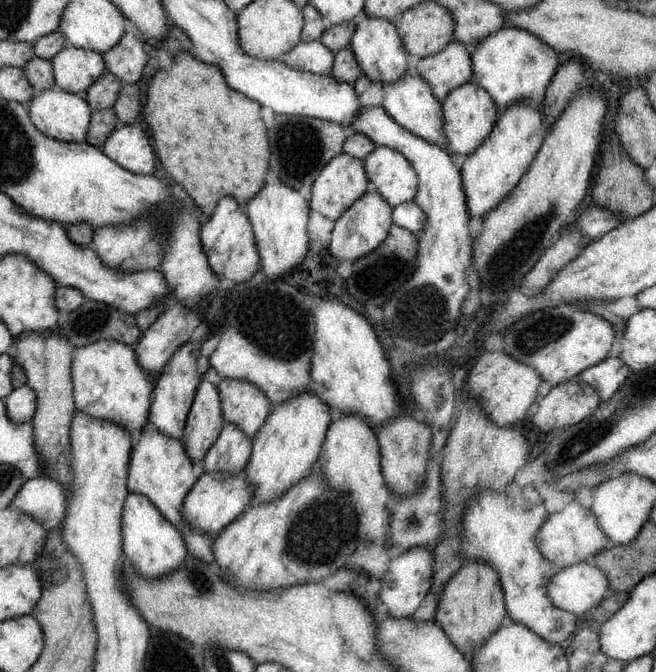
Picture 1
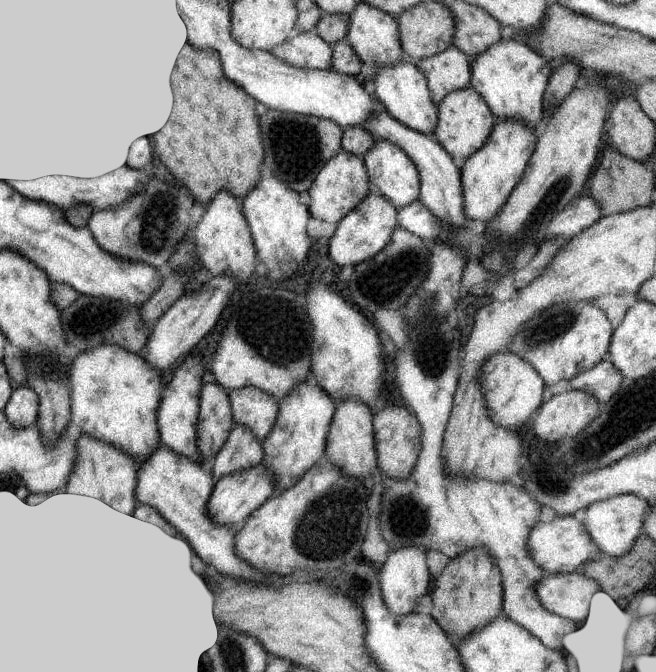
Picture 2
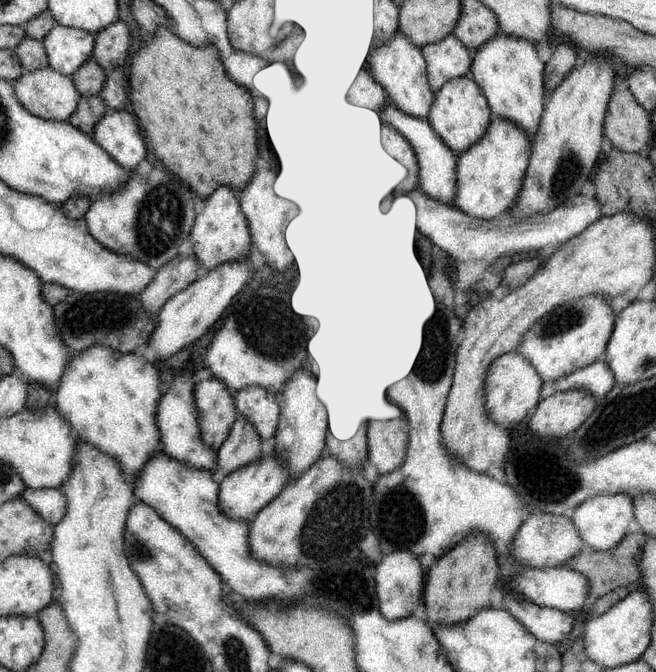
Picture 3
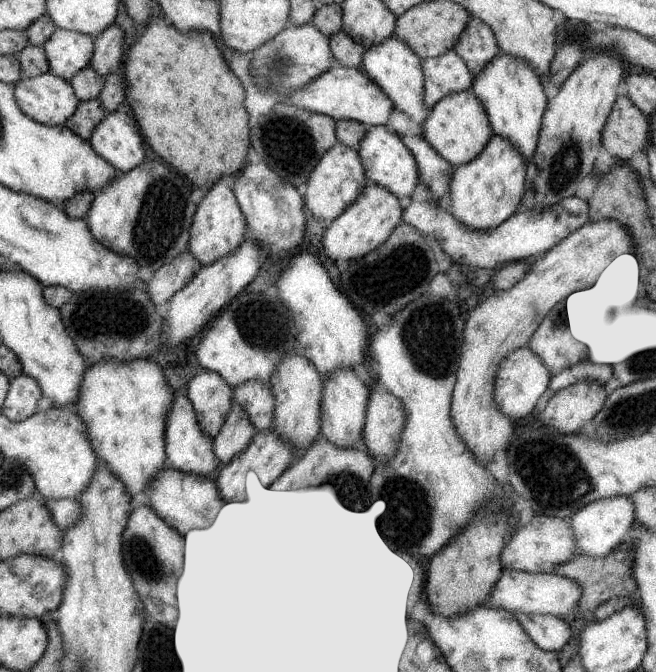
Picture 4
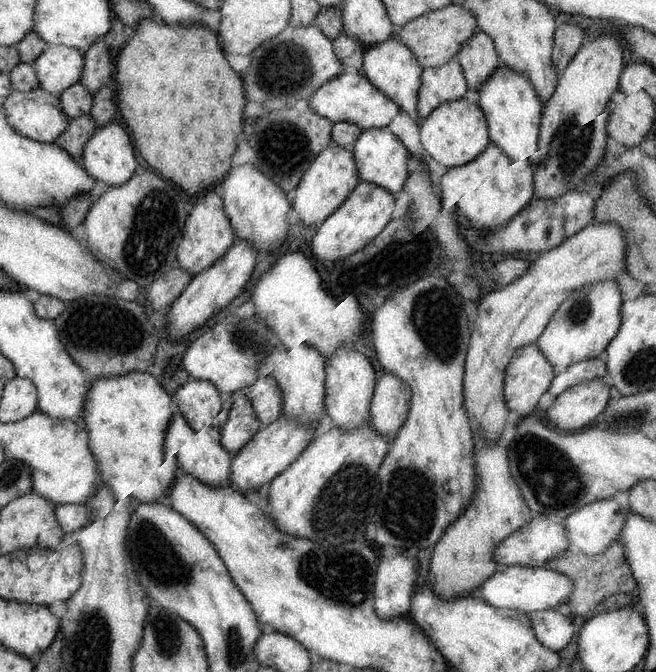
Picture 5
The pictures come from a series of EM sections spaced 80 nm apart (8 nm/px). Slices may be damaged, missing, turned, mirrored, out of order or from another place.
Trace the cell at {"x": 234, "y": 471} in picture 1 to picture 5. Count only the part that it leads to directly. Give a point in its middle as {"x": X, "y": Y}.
{"x": 244, "y": 425}

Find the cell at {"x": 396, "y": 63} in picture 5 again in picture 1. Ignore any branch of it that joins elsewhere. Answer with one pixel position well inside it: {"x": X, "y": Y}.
{"x": 410, "y": 100}

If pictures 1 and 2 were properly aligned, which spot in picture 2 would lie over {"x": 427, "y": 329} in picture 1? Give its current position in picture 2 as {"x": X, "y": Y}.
{"x": 430, "y": 330}

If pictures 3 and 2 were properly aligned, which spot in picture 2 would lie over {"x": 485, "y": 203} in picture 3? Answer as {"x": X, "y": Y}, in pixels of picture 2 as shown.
{"x": 484, "y": 210}

